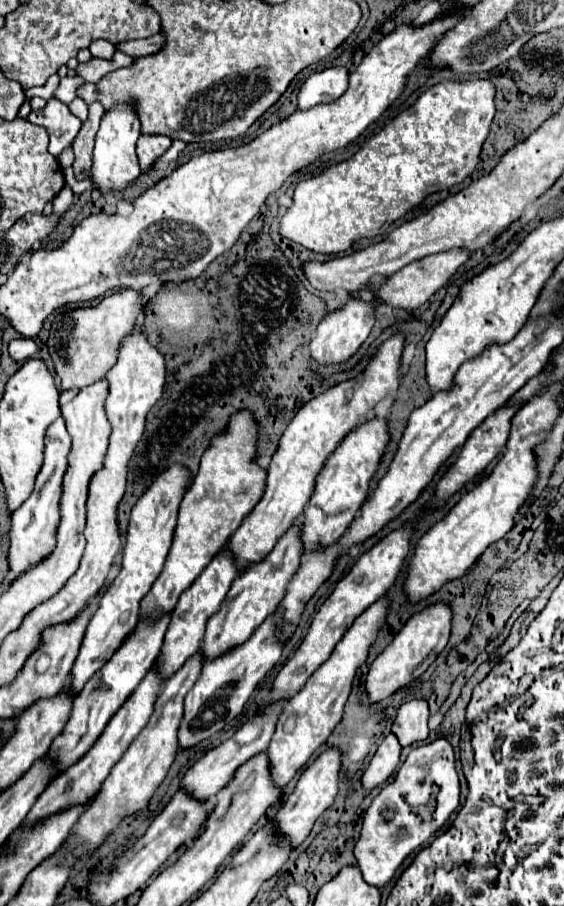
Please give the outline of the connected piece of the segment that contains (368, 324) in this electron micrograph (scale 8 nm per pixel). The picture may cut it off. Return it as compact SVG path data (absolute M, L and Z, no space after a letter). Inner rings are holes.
M351 298L341 310L327 314L321 324L317 326L315 338L309 344L311 358L315 360L317 366L331 366L331 364L341 364L347 362L359 346L367 340L373 324L375 324L375 314L373 314L373 302L361 300L361 298Z

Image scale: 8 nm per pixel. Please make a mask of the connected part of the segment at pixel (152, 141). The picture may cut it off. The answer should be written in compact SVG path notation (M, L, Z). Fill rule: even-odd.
M139 136L137 142L137 158L139 158L139 166L141 172L149 172L151 166L155 164L155 160L159 156L163 156L163 152L171 146L171 138L167 136Z

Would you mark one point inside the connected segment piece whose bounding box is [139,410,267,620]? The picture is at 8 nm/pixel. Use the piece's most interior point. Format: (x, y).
(230, 482)

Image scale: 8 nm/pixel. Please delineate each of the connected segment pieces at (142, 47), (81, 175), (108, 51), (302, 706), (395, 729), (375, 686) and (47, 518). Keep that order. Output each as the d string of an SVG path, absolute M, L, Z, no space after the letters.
M155 34L155 36L149 36L149 38L143 38L143 40L135 40L135 42L123 42L119 44L117 48L129 56L151 56L151 54L157 54L165 44L165 34Z
M91 104L89 106L89 118L87 122L81 126L75 142L73 142L73 150L75 150L75 178L77 180L85 180L89 178L89 170L91 170L91 158L93 158L93 144L95 144L95 134L99 130L99 122L103 116L103 106L99 104Z
M95 40L91 46L89 46L89 50L91 50L91 54L95 56L95 58L103 58L103 60L111 60L113 58L113 54L115 54L115 46L111 44L111 42L103 42L103 40Z
M381 598L375 604L371 604L369 610L365 610L339 640L331 658L307 680L303 690L285 702L271 744L265 750L271 766L271 780L279 790L283 790L289 784L295 772L303 768L303 764L321 744L327 742L331 730L339 724L343 716L343 706L351 692L351 682L355 678L355 672L367 660L367 652L375 642L377 632L385 624L385 612L387 612L387 600Z
M409 700L401 704L391 726L391 732L397 736L401 748L407 748L413 742L421 742L429 736L427 718L429 706L425 700Z
M435 604L423 612L413 614L407 620L407 624L395 636L395 640L375 658L375 662L369 668L369 674L365 680L369 704L377 704L385 700L387 696L395 694L399 688L411 684L429 668L429 664L447 646L449 632L451 632L451 618L453 618L453 612L449 610L447 604Z
M59 416L45 434L45 462L41 466L41 472L37 474L37 482L33 488L33 494L23 502L23 506L11 516L11 528L9 528L9 572L3 578L1 584L11 584L17 578L21 578L27 570L31 570L35 564L45 560L55 550L55 532L61 520L59 514L59 502L63 492L63 476L67 472L67 456L71 450L71 436L65 428L65 420Z

